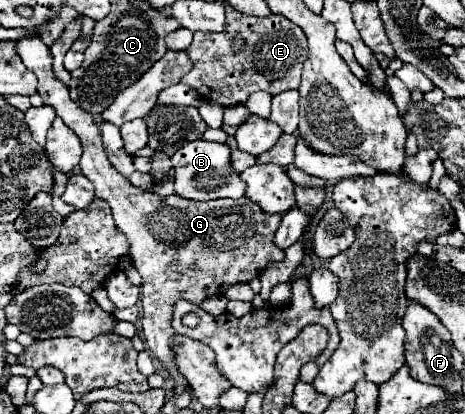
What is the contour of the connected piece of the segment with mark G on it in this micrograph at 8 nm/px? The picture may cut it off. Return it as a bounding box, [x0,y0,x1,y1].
[16,36,284,396]

